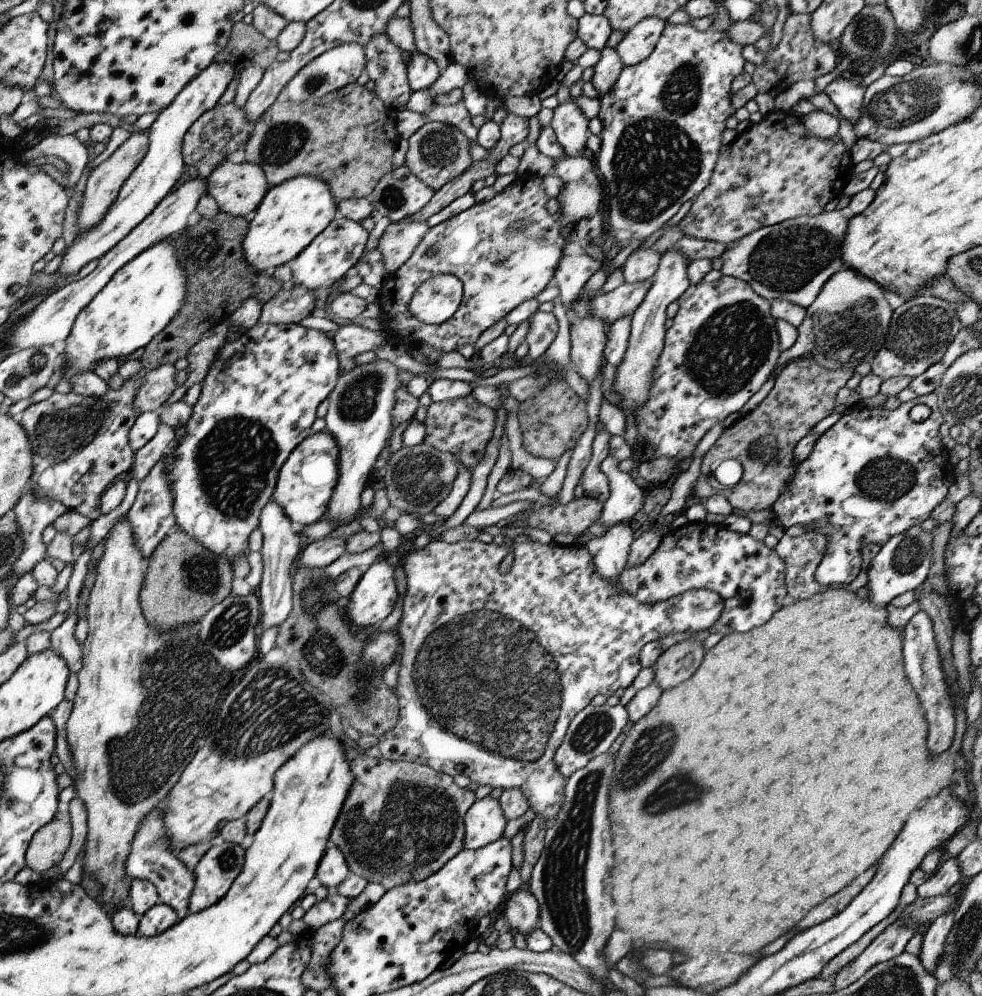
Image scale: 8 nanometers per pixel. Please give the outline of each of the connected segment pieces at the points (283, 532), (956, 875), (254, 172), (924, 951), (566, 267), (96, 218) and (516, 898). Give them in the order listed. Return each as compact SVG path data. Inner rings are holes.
M270 501L261 514L263 545L261 555L263 560L263 573L260 584L257 586L257 596L261 604L261 622L259 631L262 632L271 626L280 626L293 607L292 564L300 554L300 535L292 532L292 521L284 514L283 508L276 501Z
M951 857L940 866L940 869L935 875L926 879L926 882L918 887L917 896L920 899L942 896L954 890L962 882L963 878L960 872L959 862L957 858Z
M223 162L222 166L216 168L207 178L206 192L214 198L223 213L246 217L252 215L265 198L269 182L266 182L267 176L264 176L264 173L263 168L254 163Z
M957 907L946 915L936 917L926 933L923 934L922 948L918 958L929 975L934 976L934 971L940 964L947 938L955 923L954 915L958 910Z
M562 255L552 278L559 288L563 306L568 314L571 306L578 300L586 281L599 270L604 263L594 261L590 255Z
M147 130L134 131L111 156L91 170L83 192L80 212L77 218L79 233L93 229L100 221L106 218L106 214L108 214L110 206L113 206L114 202L116 202L122 186L124 186L126 180L133 174L133 170L144 160L146 153L149 152L149 144Z
M517 890L507 896L500 914L512 928L526 936L538 927L539 904L529 890Z

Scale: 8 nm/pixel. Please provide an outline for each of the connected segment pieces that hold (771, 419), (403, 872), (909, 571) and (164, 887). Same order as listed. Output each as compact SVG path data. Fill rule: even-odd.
M808 357L791 360L780 368L769 394L754 408L741 415L706 452L701 475L693 486L692 501L703 501L722 495L734 509L761 511L770 509L788 484L798 465L793 463L793 450L820 420L834 410L836 394L854 376L853 368L831 371ZM735 458L743 465L742 480L732 486L722 486L714 477L714 470L724 460Z
M361 750L352 762L356 781L346 797L346 804L334 825L332 841L344 855L350 872L369 882L382 884L386 890L409 882L423 881L436 874L456 856L465 841L464 815L476 800L475 792L460 788L453 777L416 762L392 761L364 755Z
M919 526L909 528L905 533L894 535L886 544L883 544L871 562L868 576L870 586L869 598L875 607L886 608L894 598L908 591L916 590L919 584L926 581L928 570L932 565L932 535L931 532L921 530Z
M166 798L166 802L163 800L153 811L150 811L142 821L141 828L134 837L132 853L125 871L133 880L149 880L156 887L160 902L171 906L177 912L179 920L182 920L189 910L190 898L196 886L196 876L193 874L193 869L187 867L178 858L177 853L172 852L172 839L169 838L168 827L164 822L168 799Z

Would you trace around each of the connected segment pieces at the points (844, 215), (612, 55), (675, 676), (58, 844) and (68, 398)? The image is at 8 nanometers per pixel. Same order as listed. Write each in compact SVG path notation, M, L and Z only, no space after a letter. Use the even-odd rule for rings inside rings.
M829 207L813 217L802 215L751 232L735 243L727 245L727 249L721 256L723 260L721 272L723 275L744 280L750 284L755 293L766 300L784 298L806 309L816 300L822 286L830 280L830 277L835 272L846 268L841 259L841 246L849 226L849 215L848 210L837 211Z
M606 48L601 50L600 60L593 66L594 74L591 82L594 88L598 90L598 100L602 98L607 92L612 90L614 83L618 80L619 74L625 67L622 59L618 56L615 48Z
M692 635L665 650L653 666L654 682L665 691L691 677L705 655L703 641L704 635Z
M67 809L58 810L48 825L41 826L25 854L26 864L39 875L65 857L72 842L73 827Z
M142 367L141 372L134 379L124 381L124 384L120 388L120 390L116 391L109 389L99 399L95 399L94 397L87 397L86 395L79 395L74 391L70 391L67 394L53 393L48 399L30 405L23 412L17 413L12 416L14 420L18 421L25 428L29 436L29 442L32 446L34 470L33 476L29 482L29 490L34 493L34 496L37 496L38 499L43 498L47 501L61 502L65 507L68 508L69 511L79 512L80 514L82 514L82 516L86 516L86 518L90 518L92 521L96 520L96 518L101 515L101 497L104 496L104 493L106 492L106 489L108 489L108 486L110 486L110 484L113 484L112 481L114 480L114 478L116 478L116 476L120 476L122 472L130 470L130 466L132 466L134 462L135 452L129 445L128 433L130 432L130 428L132 428L132 425L134 424L136 417L138 416L137 412L133 410L133 404L134 402L136 402L136 394L138 394L138 390L140 390L140 384L145 374L146 371Z

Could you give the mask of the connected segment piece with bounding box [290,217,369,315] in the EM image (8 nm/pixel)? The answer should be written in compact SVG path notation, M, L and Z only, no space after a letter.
M339 217L330 222L295 259L291 260L292 279L290 283L317 290L314 314L324 314L325 301L330 294L327 290L339 278L352 271L361 254L365 251L368 234L369 232L359 222Z

